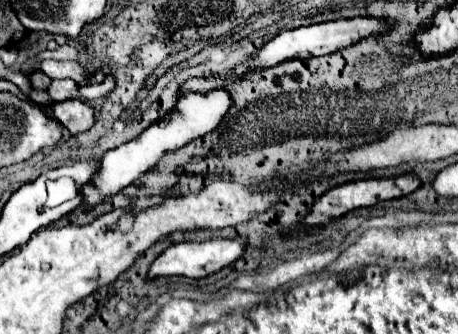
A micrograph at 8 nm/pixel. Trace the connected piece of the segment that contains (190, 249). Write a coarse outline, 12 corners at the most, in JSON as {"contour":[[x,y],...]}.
{"contour":[[244,238],[182,242],[162,252],[148,278],[206,278],[232,264]]}

